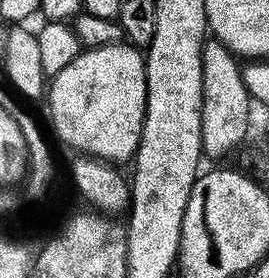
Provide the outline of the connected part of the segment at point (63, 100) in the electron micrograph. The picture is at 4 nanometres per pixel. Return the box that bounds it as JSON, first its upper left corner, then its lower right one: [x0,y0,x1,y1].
[46,43,146,163]

